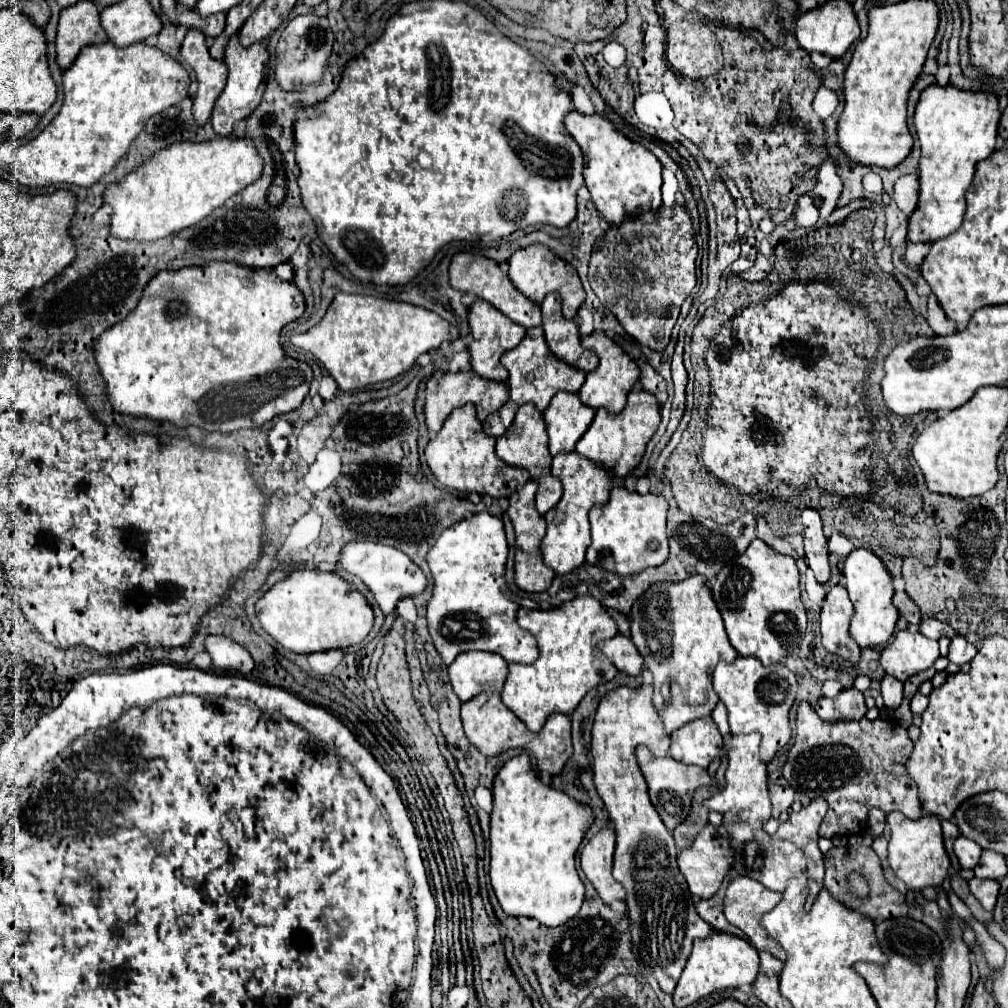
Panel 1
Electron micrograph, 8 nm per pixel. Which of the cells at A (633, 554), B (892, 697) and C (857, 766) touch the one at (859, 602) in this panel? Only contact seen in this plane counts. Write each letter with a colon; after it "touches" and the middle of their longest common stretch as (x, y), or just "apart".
A: apart
B: apart
C: apart

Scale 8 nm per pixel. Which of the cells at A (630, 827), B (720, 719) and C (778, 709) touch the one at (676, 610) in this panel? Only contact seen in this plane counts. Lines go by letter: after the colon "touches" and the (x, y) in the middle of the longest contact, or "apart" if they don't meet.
A: touches (657, 711)
B: touches (714, 708)
C: touches (712, 674)

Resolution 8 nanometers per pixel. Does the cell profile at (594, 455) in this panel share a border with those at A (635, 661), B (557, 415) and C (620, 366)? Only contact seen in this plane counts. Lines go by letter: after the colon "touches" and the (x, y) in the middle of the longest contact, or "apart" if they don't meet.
A: apart
B: touches (585, 431)
C: touches (621, 409)

